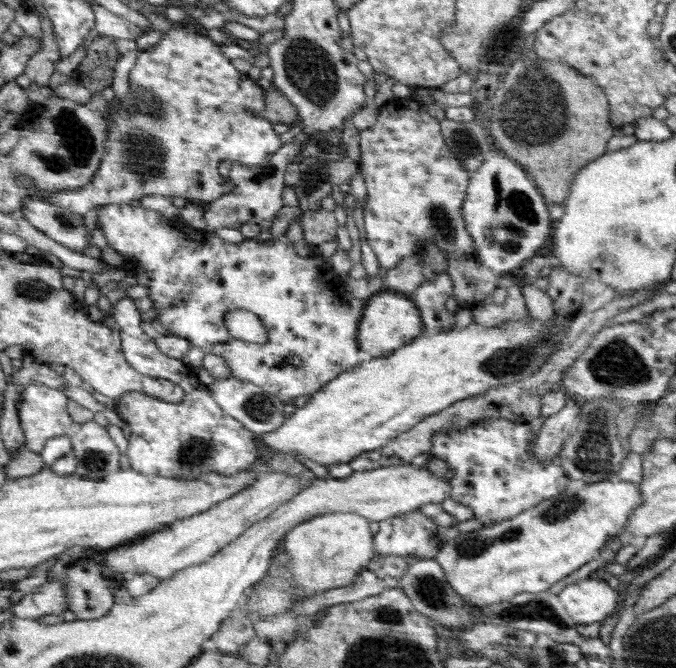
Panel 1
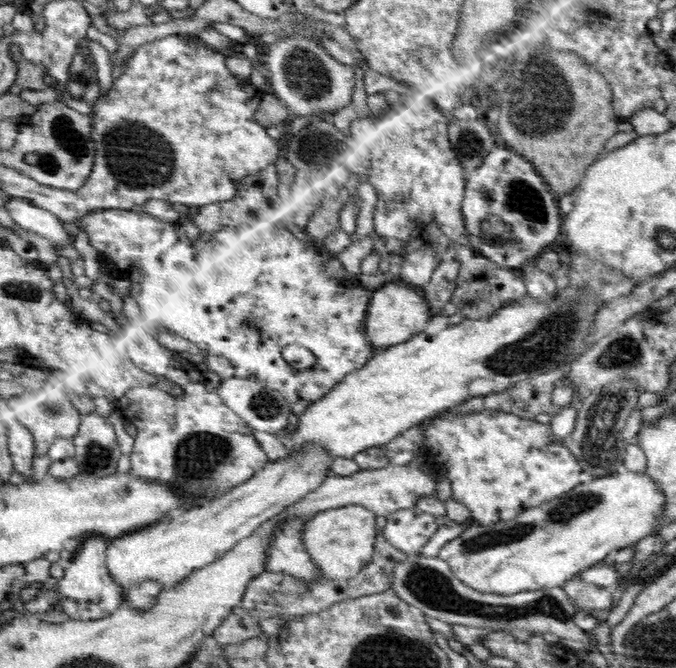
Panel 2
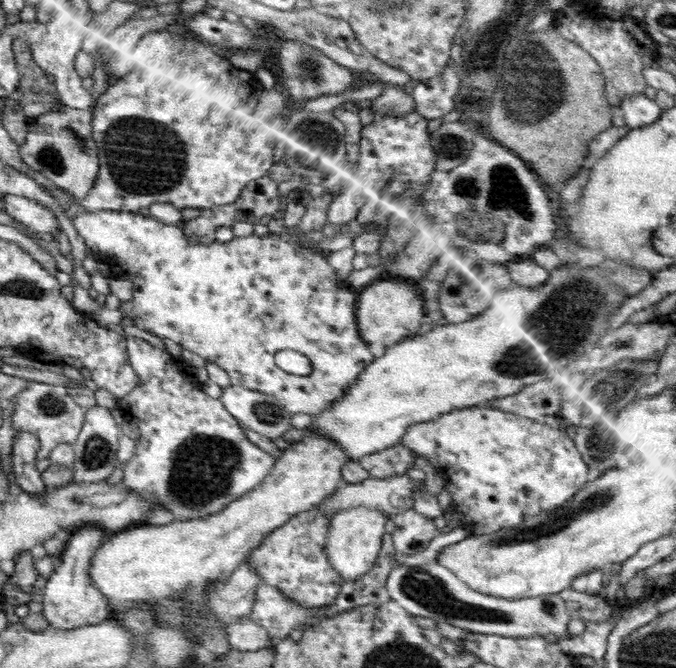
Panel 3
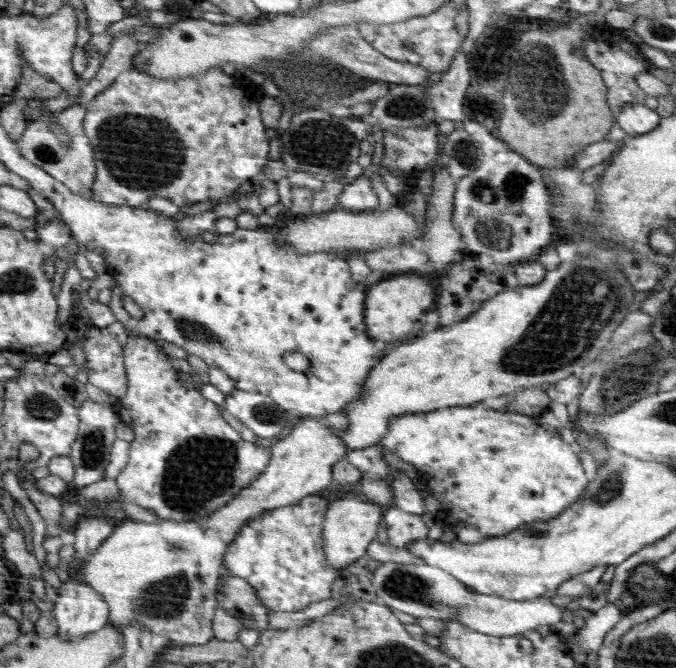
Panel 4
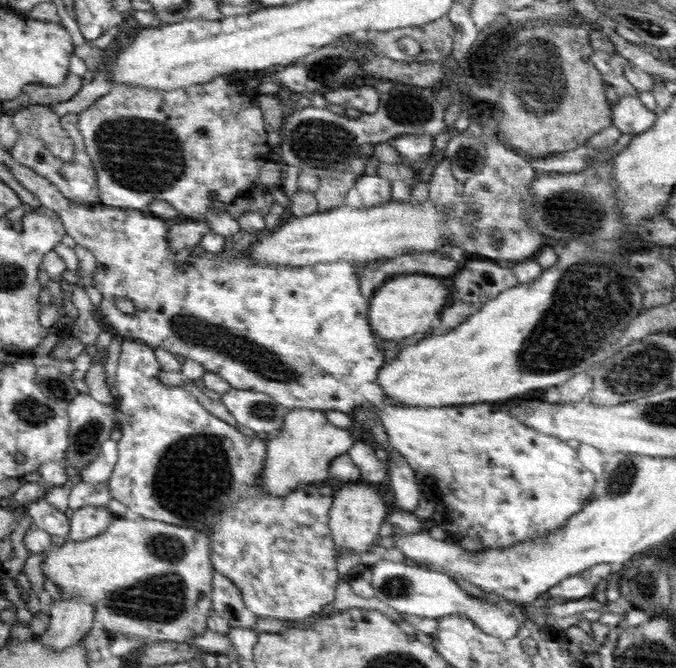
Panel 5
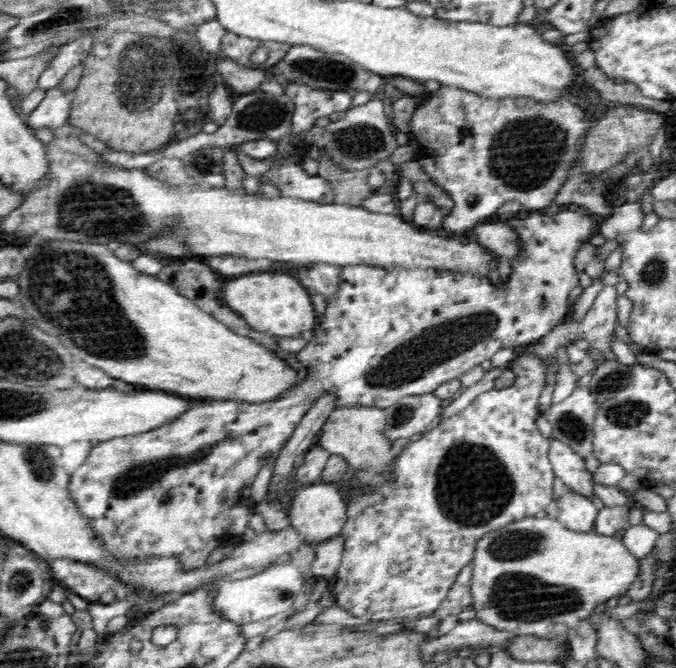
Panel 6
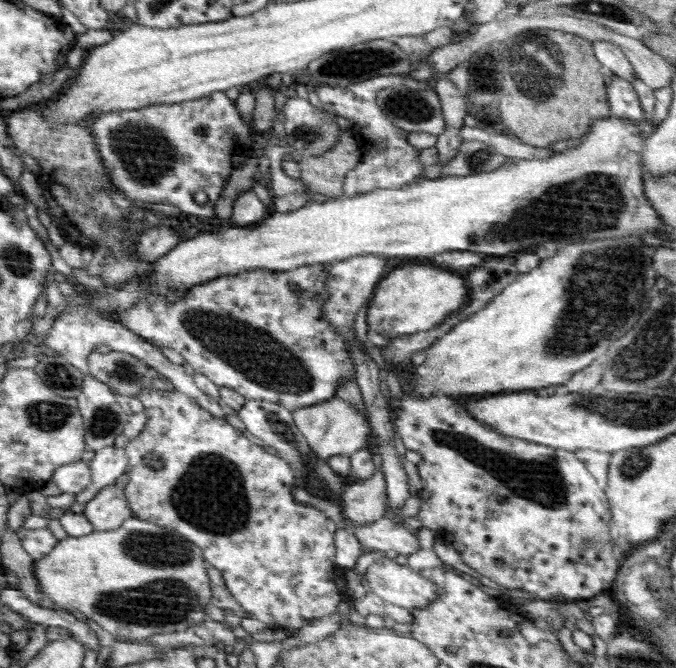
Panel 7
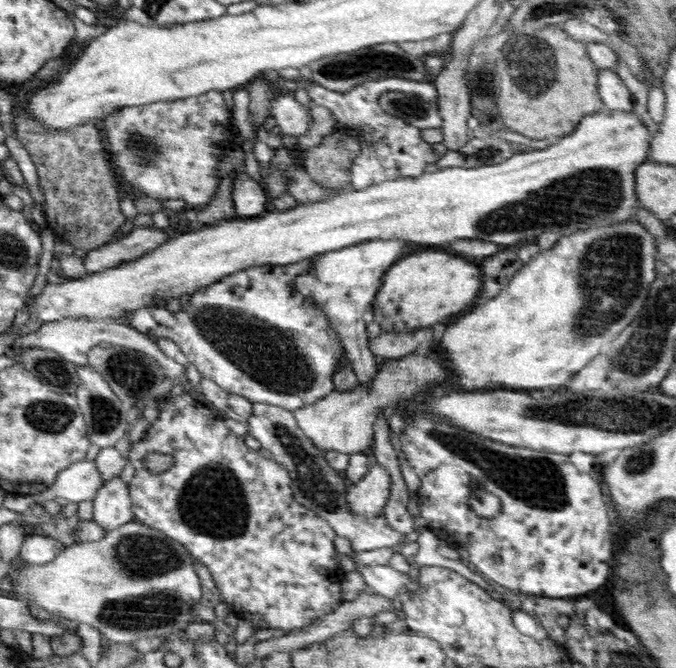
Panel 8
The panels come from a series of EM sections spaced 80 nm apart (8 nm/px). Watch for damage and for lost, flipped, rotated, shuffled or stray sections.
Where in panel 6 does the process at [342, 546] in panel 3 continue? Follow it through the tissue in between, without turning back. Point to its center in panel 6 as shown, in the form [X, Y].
[317, 511]

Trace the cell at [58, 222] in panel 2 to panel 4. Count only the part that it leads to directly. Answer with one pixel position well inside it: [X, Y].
[8, 198]

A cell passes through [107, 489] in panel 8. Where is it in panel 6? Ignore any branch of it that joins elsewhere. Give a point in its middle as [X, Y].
[573, 512]

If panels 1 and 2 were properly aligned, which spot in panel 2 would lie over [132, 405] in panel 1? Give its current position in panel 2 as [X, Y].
[136, 402]

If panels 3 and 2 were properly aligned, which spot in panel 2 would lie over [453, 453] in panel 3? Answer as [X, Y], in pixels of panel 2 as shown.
[447, 449]

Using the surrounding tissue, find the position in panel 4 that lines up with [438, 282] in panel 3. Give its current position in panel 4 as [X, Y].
[444, 284]

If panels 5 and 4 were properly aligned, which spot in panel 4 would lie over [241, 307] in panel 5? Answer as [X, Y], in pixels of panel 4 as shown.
[241, 305]

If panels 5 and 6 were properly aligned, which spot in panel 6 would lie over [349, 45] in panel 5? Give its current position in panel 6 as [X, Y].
[319, 52]

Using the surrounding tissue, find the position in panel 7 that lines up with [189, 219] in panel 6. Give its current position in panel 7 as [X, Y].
[487, 214]

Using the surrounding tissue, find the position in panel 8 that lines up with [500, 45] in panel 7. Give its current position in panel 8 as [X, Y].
[498, 49]

